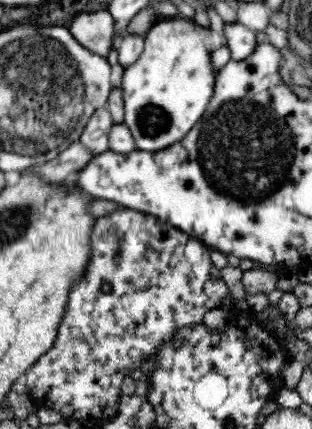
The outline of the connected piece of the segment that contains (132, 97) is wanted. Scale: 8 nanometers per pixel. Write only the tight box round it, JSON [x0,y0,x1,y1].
[120,16,216,151]

